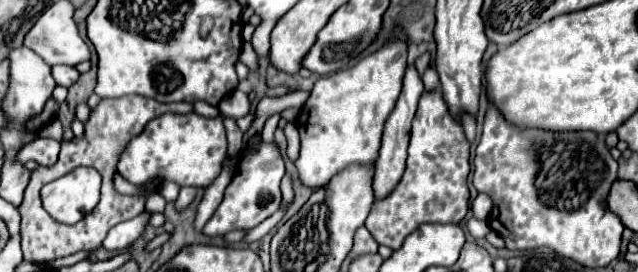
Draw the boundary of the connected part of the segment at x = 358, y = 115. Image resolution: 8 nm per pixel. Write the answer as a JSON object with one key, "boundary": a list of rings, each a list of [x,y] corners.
{"boundary":[[[398,33],[398,39],[394,39],[392,43],[388,43],[384,49],[376,51],[374,55],[364,57],[354,67],[320,77],[316,81],[308,101],[302,105],[300,115],[296,119],[296,127],[300,131],[300,157],[296,159],[294,165],[298,169],[298,179],[304,187],[322,189],[332,181],[332,177],[336,177],[350,165],[376,163],[382,129],[384,129],[388,115],[396,107],[398,95],[402,91],[404,73],[406,73],[406,41],[404,41],[404,35]]]}

